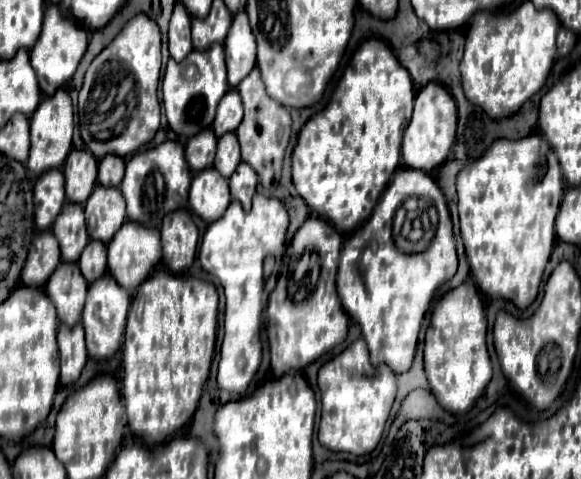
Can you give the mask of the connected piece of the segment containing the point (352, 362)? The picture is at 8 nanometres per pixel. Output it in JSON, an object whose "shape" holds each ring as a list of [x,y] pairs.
{"shape":[[[359,338],[319,368],[317,384],[321,390],[323,414],[319,422],[319,442],[335,452],[351,452],[357,456],[371,452],[381,440],[395,398],[395,374],[383,364],[373,366],[369,362],[367,344]]]}

